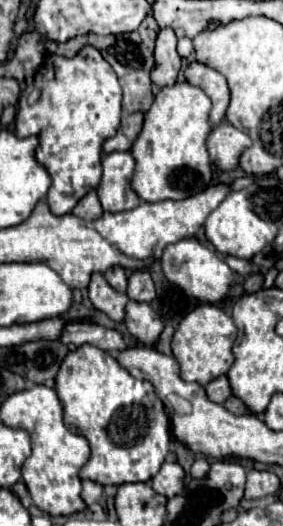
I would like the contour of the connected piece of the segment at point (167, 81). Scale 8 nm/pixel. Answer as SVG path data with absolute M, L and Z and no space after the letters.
M160 29L154 49L156 65L152 69L152 83L158 87L168 87L176 83L182 59L176 51L176 35L172 29Z

